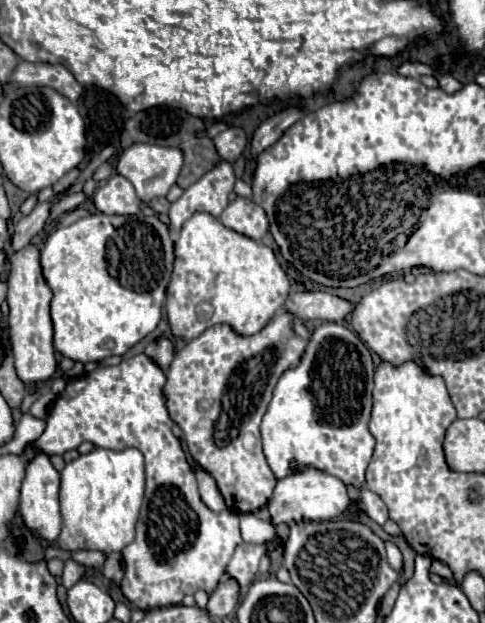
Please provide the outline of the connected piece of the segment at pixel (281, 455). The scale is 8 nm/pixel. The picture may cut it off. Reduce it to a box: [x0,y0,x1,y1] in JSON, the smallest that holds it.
[261,322,375,488]

